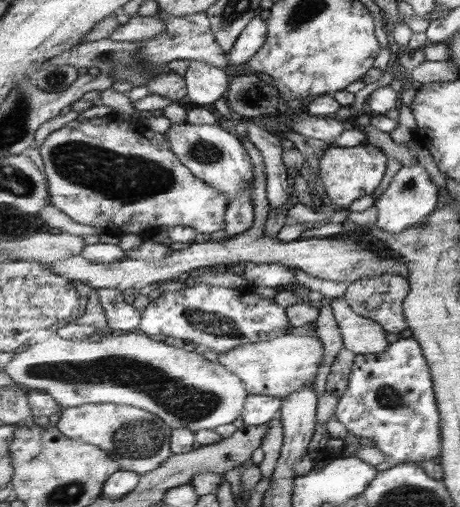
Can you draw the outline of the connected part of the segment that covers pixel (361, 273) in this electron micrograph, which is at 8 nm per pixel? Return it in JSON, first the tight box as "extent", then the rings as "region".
{"extent":[46,135,408,291],"region":[[[243,135],[240,137],[242,143],[248,150],[248,153],[253,159],[255,165],[255,181],[252,190],[253,203],[255,205],[255,222],[250,230],[245,231],[243,234],[238,234],[229,239],[223,239],[220,242],[215,242],[213,240],[208,240],[203,243],[192,243],[187,248],[180,250],[172,250],[169,256],[166,256],[162,261],[146,261],[138,259],[126,258],[125,260],[119,262],[112,262],[109,264],[96,264],[92,263],[89,259],[77,255],[71,257],[70,259],[65,259],[64,261],[53,261],[52,263],[46,263],[55,271],[57,274],[64,276],[69,280],[78,280],[91,288],[95,289],[115,289],[126,291],[126,289],[144,289],[148,285],[154,285],[154,283],[161,283],[161,281],[168,281],[168,279],[174,279],[182,273],[189,273],[190,271],[200,271],[203,268],[210,268],[212,265],[232,264],[237,265],[240,261],[246,261],[246,263],[257,263],[262,264],[282,264],[288,267],[297,267],[302,271],[308,273],[312,277],[317,277],[318,279],[323,279],[324,281],[339,281],[340,283],[354,283],[359,279],[364,279],[368,277],[376,277],[378,275],[386,275],[391,273],[392,275],[401,275],[402,277],[408,277],[408,271],[404,271],[407,265],[398,257],[391,254],[391,256],[386,257],[386,255],[380,255],[376,253],[374,249],[370,249],[366,243],[360,243],[360,241],[355,241],[352,239],[342,239],[336,237],[319,237],[319,238],[306,238],[305,240],[293,239],[291,242],[282,242],[280,239],[274,237],[266,236],[264,233],[264,227],[266,227],[266,219],[268,219],[268,211],[270,211],[270,201],[267,199],[267,173],[266,164],[264,163],[264,154],[257,148],[257,145],[248,139],[248,136]]]}

